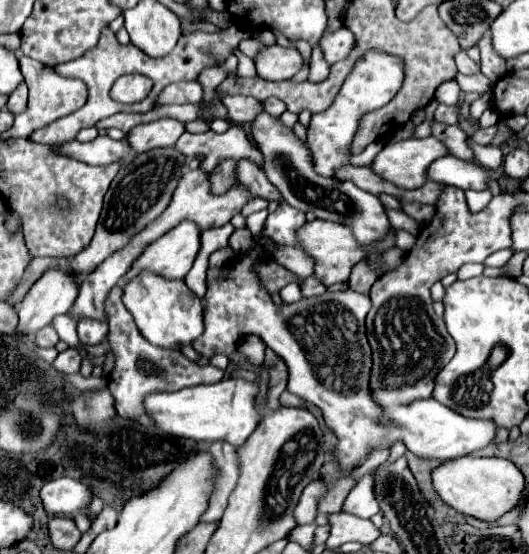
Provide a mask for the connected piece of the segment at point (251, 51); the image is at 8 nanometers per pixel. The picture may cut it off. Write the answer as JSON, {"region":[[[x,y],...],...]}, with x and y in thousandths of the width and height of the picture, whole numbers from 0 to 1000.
{"region":[[[461,69],[457,76],[454,76],[454,94],[457,97],[465,97],[469,105],[484,105],[484,97],[491,94],[499,87],[499,79],[488,72],[488,69]]]}

